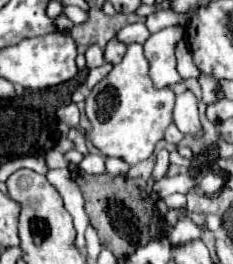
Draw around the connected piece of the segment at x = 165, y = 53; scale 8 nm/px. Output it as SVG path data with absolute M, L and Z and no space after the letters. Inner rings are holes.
M167 27L153 33L145 43L145 55L149 55L149 75L157 89L169 87L173 83L183 83L183 77L175 69L175 45L183 39L183 29Z

